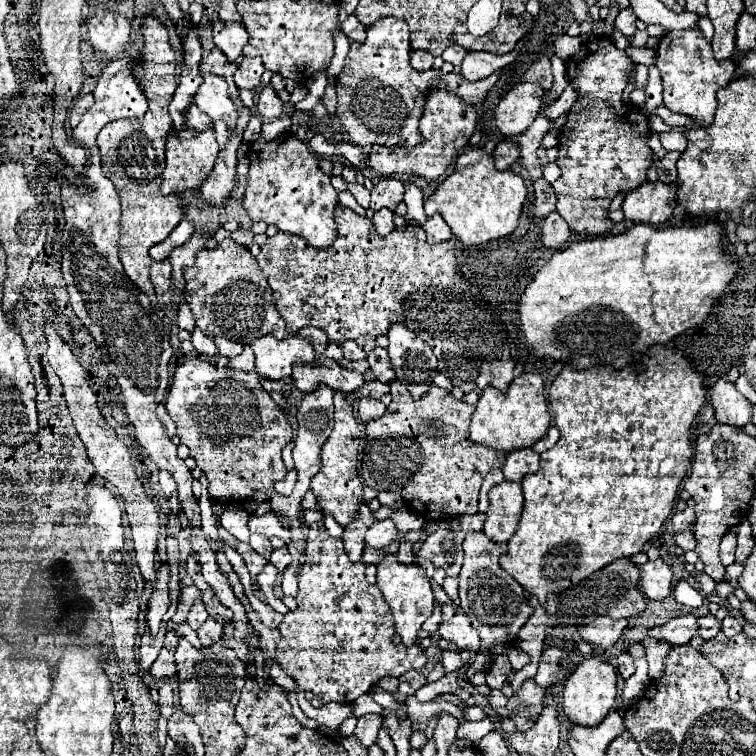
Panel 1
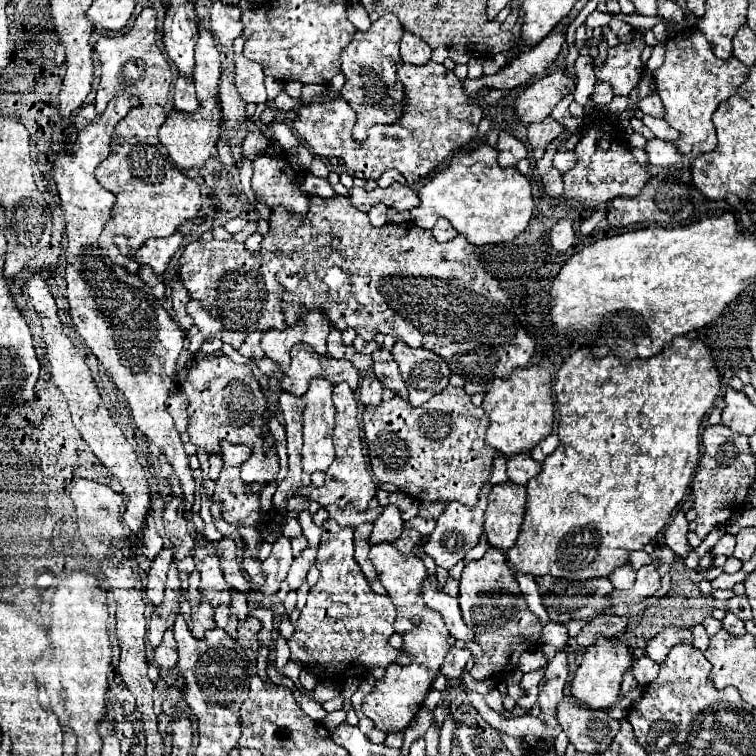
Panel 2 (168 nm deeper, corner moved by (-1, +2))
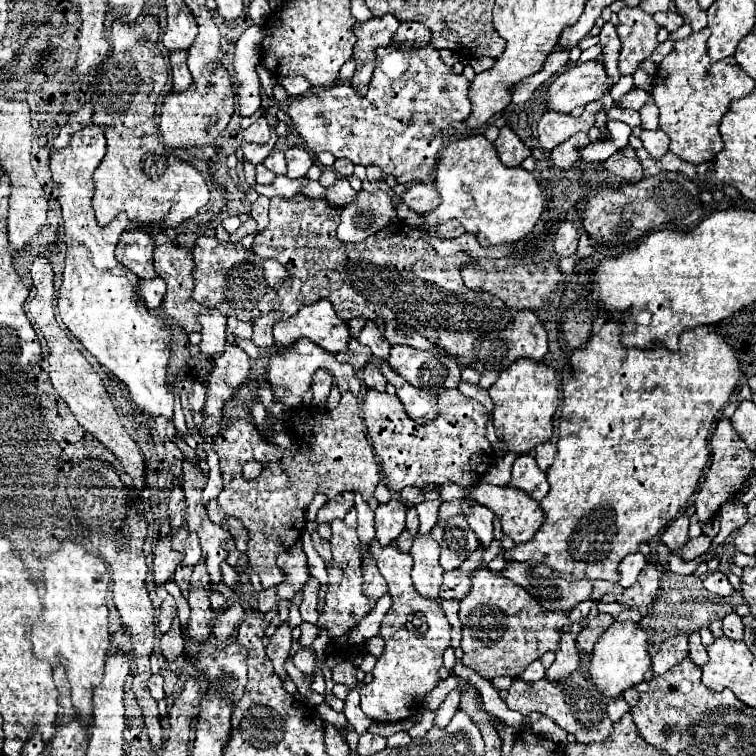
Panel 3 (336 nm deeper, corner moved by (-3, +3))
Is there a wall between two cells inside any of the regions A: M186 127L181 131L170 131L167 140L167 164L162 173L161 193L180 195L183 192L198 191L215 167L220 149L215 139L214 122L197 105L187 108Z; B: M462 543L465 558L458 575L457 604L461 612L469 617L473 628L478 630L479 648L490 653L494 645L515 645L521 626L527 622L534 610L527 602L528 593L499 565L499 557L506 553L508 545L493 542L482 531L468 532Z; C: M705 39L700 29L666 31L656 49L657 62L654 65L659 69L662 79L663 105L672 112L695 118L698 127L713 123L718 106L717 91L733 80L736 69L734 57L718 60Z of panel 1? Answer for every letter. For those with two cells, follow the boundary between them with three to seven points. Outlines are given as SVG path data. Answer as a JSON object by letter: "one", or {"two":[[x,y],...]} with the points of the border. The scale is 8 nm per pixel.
{"A":{"two":[[186,127],[188,126],[197,131],[202,131],[206,128],[213,129]]},"B":"one","C":"one"}

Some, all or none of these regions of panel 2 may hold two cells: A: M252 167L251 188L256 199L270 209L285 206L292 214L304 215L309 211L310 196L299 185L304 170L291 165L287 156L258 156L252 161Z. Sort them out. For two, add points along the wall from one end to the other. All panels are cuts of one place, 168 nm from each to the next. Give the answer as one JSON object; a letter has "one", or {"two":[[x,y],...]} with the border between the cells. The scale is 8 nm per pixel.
{"A":"one"}

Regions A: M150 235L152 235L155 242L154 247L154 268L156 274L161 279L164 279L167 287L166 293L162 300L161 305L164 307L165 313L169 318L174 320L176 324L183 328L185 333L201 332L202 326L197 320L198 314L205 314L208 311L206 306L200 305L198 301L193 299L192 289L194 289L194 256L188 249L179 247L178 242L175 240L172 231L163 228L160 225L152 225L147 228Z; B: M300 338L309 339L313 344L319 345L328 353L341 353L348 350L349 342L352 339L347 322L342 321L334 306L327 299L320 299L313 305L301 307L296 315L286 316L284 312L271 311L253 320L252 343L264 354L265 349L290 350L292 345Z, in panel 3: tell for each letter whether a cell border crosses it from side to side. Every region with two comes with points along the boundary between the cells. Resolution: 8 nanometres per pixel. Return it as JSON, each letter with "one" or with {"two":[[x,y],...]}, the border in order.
{"A":"one","B":{"two":[[286,316],[282,317],[272,326],[272,337],[275,346]]}}

